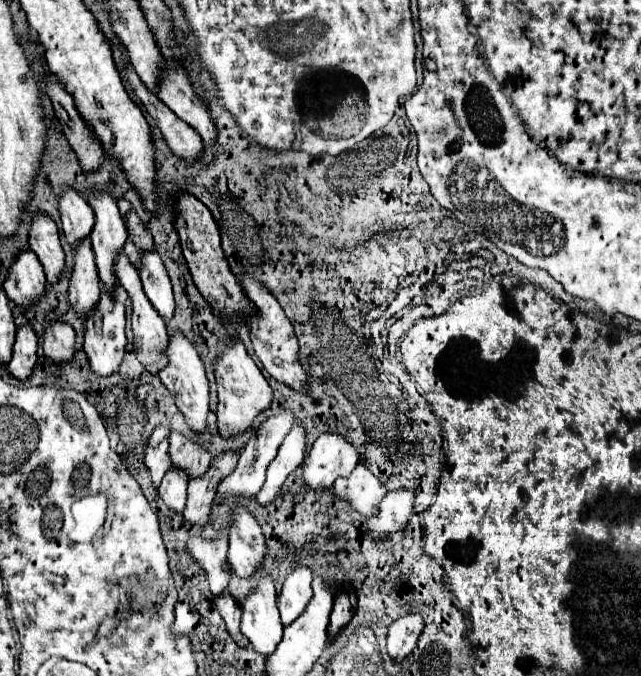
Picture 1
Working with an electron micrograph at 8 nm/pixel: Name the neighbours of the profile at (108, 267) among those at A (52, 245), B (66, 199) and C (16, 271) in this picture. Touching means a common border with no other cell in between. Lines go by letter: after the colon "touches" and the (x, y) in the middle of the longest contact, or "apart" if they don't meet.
A: apart
B: touches (93, 214)
C: apart

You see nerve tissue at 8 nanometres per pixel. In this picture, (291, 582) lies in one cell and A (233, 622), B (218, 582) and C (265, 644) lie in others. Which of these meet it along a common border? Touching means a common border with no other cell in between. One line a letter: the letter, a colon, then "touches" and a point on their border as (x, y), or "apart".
A: apart
B: apart
C: touches (279, 611)

